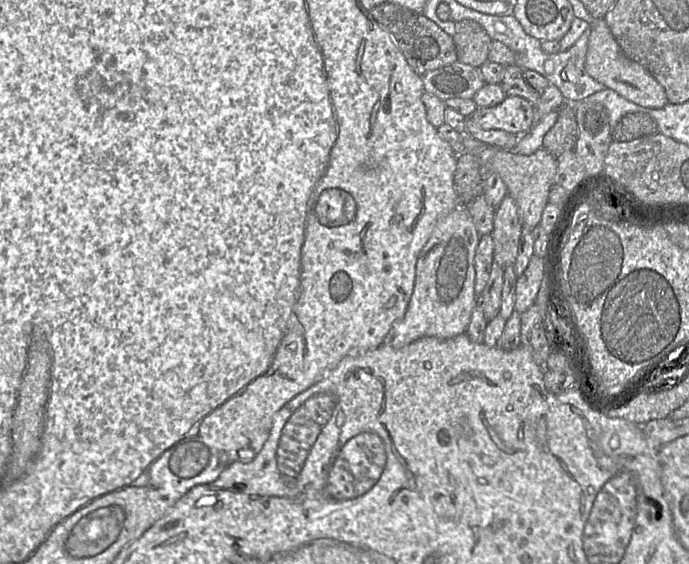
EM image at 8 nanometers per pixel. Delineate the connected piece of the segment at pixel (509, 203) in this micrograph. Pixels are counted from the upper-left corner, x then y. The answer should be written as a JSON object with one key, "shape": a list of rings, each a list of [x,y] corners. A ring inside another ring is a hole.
{"shape":[[[507,194],[496,208],[491,233],[494,243],[494,261],[503,269],[514,266],[518,256],[523,225],[514,199]]]}

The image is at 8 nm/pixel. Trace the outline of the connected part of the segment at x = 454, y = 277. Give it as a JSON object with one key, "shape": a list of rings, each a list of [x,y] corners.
{"shape":[[[460,205],[437,222],[418,257],[414,289],[406,313],[392,324],[382,345],[401,348],[423,337],[449,339],[466,333],[472,312],[479,305],[474,267],[479,239],[469,206]]]}

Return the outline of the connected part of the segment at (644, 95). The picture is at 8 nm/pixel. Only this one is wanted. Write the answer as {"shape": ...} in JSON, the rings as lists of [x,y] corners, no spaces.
{"shape":[[[603,18],[591,23],[585,70],[599,83],[640,106],[660,109],[669,103],[661,84],[641,64],[625,56]]]}

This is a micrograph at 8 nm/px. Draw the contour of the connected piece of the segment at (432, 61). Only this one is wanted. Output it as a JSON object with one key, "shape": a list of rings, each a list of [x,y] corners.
{"shape":[[[384,1],[370,11],[374,20],[389,34],[407,63],[420,76],[458,61],[452,36],[424,14]]]}

